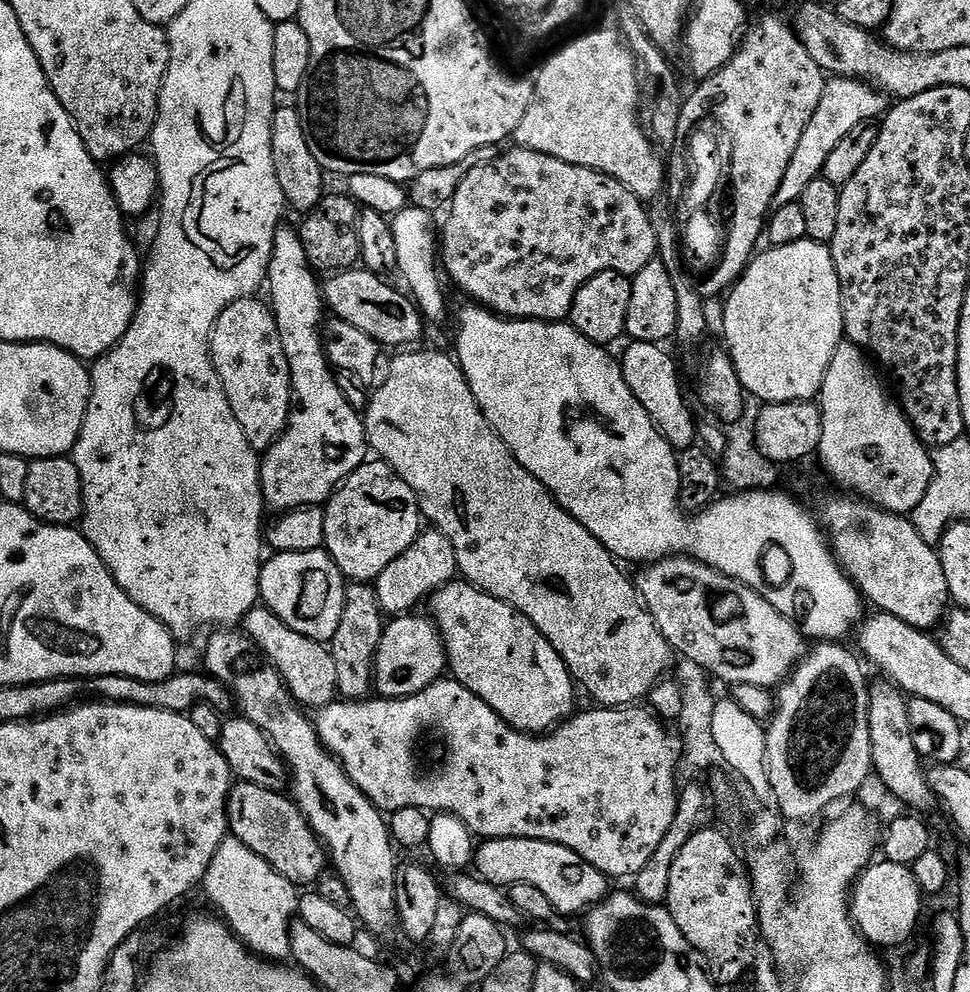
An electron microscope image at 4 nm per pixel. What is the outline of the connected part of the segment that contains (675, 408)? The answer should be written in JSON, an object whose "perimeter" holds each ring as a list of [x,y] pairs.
{"perimeter":[[[631,341],[620,356],[623,380],[631,393],[641,402],[656,428],[677,452],[695,447],[698,440],[698,424],[686,404],[678,378],[678,368],[673,358],[659,344]]]}

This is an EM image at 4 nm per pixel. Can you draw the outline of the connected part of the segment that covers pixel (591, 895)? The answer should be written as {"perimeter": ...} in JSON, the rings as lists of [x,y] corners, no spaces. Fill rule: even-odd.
{"perimeter":[[[498,836],[488,838],[484,844],[475,849],[474,872],[480,879],[497,884],[505,890],[513,884],[525,884],[542,890],[546,898],[550,898],[553,909],[564,916],[572,916],[575,912],[587,913],[594,904],[600,903],[609,895],[609,877],[598,871],[586,858],[574,854],[566,846],[558,846],[549,840],[535,840],[521,836]]]}

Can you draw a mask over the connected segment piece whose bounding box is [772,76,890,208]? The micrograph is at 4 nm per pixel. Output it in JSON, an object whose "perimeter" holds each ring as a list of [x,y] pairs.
{"perimeter":[[[834,76],[825,79],[822,90],[822,102],[818,102],[818,110],[814,110],[814,118],[810,118],[810,126],[802,130],[802,139],[794,150],[794,158],[790,158],[790,166],[786,166],[786,174],[782,177],[782,186],[778,186],[778,194],[774,194],[773,208],[799,204],[802,193],[810,182],[821,179],[826,158],[842,138],[854,130],[854,126],[862,126],[862,122],[879,121],[887,113],[890,100],[883,91],[877,90],[871,84],[864,83],[859,78],[851,76]]]}

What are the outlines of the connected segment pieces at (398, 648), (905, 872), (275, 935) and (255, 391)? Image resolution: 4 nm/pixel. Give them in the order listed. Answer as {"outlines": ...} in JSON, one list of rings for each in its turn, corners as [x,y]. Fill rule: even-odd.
{"outlines":[[[[405,614],[389,619],[376,651],[376,661],[372,664],[374,688],[381,697],[389,700],[418,694],[435,680],[441,679],[446,672],[446,653],[440,631],[427,615],[416,615],[420,614]]],[[[881,859],[880,864],[869,863],[861,871],[850,892],[852,922],[861,936],[877,949],[896,948],[912,936],[920,920],[922,893],[911,867]]],[[[231,834],[225,836],[223,842],[218,846],[218,850],[214,850],[214,858],[210,858],[210,866],[206,870],[202,881],[202,889],[208,895],[208,900],[217,908],[219,915],[225,924],[232,930],[233,936],[241,940],[251,952],[255,952],[257,956],[269,962],[284,962],[291,957],[290,950],[290,926],[293,920],[297,919],[298,909],[300,907],[301,893],[298,891],[297,885],[290,882],[290,878],[282,878],[282,874],[278,874],[278,870],[274,870],[274,866],[270,866],[270,862],[266,862],[266,858],[262,858],[262,854],[254,854],[254,850],[250,850],[250,846],[246,846],[246,842],[242,842],[238,837]]],[[[260,298],[239,300],[226,306],[226,310],[222,310],[218,322],[212,328],[210,355],[226,398],[230,402],[230,410],[234,410],[238,426],[242,426],[242,434],[246,434],[246,442],[250,442],[257,454],[267,452],[268,447],[284,433],[292,413],[290,366],[286,362],[286,350],[282,350],[282,338],[271,307],[265,301],[263,304]]]]}

